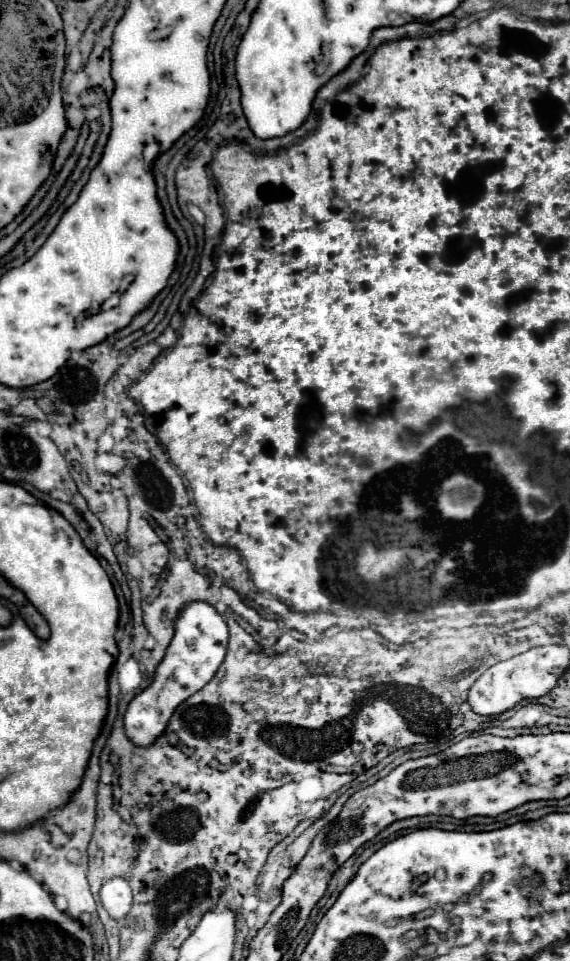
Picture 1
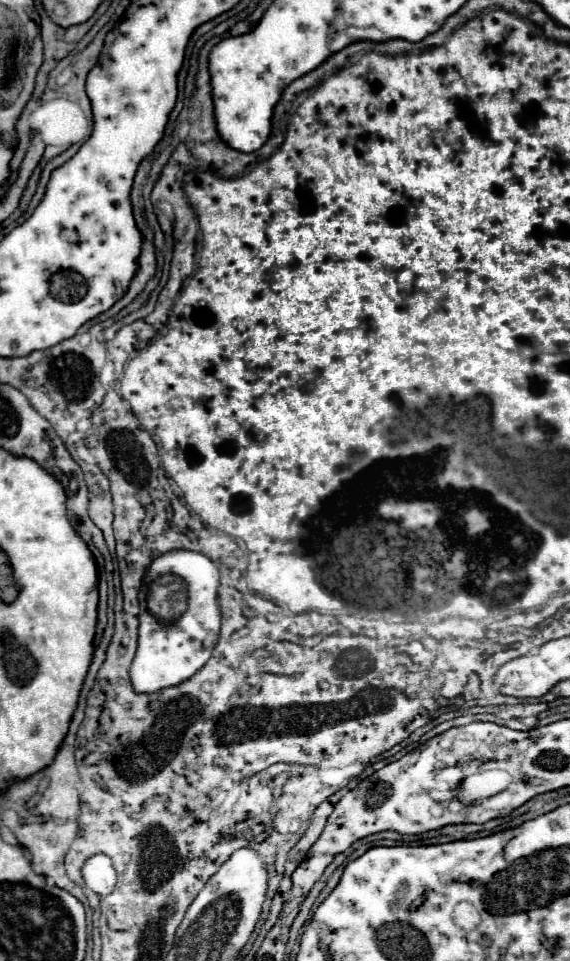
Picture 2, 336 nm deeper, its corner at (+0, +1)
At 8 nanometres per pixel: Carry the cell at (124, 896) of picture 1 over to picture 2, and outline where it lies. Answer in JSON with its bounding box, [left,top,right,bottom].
[81,853,117,897]

